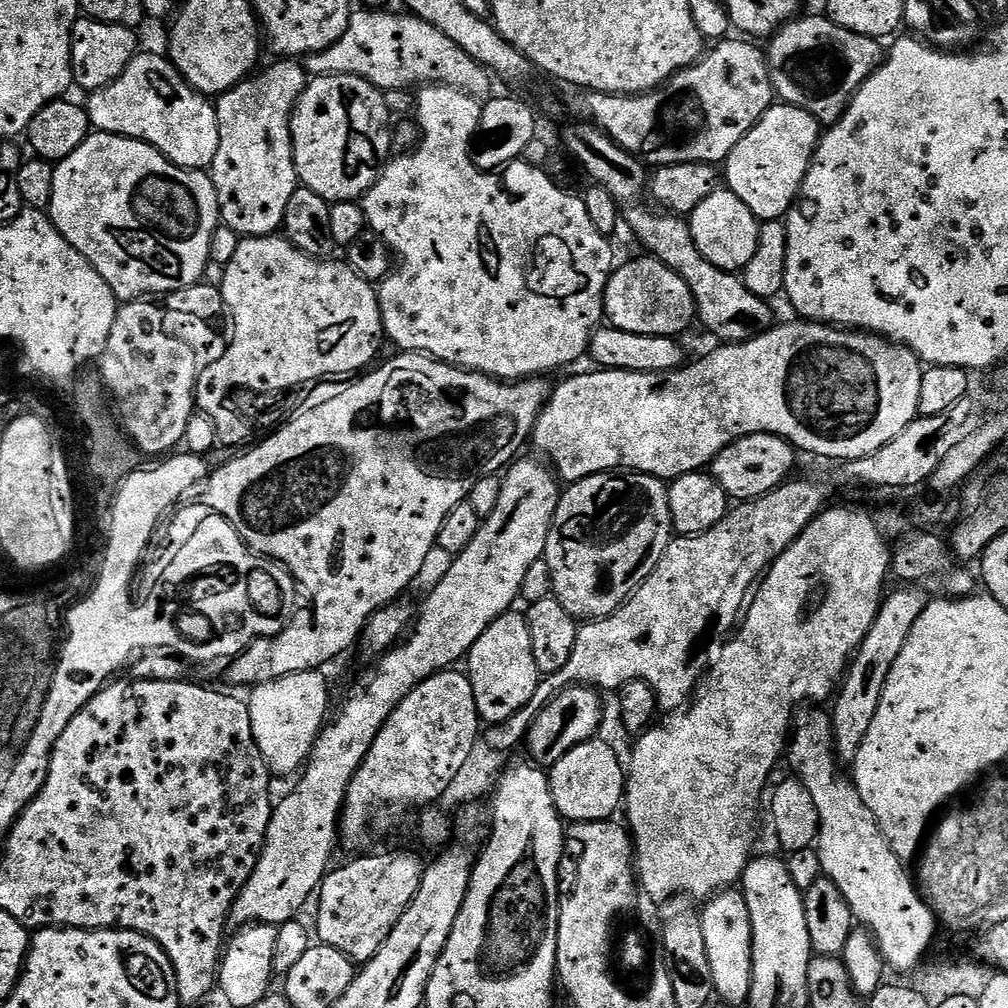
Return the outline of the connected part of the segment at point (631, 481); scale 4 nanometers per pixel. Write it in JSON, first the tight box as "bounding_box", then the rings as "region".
{"bounding_box":[543,470,674,621],"region":[[[620,470],[615,472],[599,472],[593,476],[587,476],[581,480],[569,483],[561,491],[560,501],[556,507],[556,513],[550,526],[550,534],[546,538],[543,559],[550,566],[550,578],[552,579],[552,595],[560,605],[581,621],[600,620],[611,612],[617,612],[620,605],[639,588],[644,579],[658,566],[666,546],[674,539],[674,529],[670,518],[670,498],[668,497],[668,484],[656,476],[647,476],[645,472],[633,472]]]}

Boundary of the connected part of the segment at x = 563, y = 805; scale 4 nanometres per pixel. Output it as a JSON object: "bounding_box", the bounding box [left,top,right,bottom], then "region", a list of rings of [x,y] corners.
{"bounding_box":[548,738,626,822],"region":[[[593,738],[584,744],[574,746],[557,764],[551,765],[548,781],[556,808],[561,817],[568,822],[583,822],[585,820],[612,820],[616,811],[621,811],[626,783],[626,768],[622,756],[615,752],[606,741]]]}

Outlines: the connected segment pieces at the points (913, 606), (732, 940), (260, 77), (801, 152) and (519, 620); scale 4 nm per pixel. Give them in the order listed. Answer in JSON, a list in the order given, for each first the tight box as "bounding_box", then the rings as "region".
[{"bounding_box":[830,586,929,766],"region":[[[900,586],[897,592],[889,591],[881,600],[878,614],[866,638],[860,643],[860,649],[852,657],[847,673],[839,685],[838,695],[835,697],[836,705],[833,706],[832,712],[830,711],[834,751],[843,763],[845,760],[845,765],[851,766],[856,760],[858,750],[862,750],[862,741],[866,739],[870,722],[874,722],[874,714],[882,702],[882,690],[886,686],[886,678],[890,678],[890,670],[894,670],[894,662],[898,662],[898,654],[902,654],[902,646],[906,646],[906,638],[910,638],[910,630],[914,630],[914,622],[918,622],[918,614],[926,610],[929,599],[929,593],[920,586]]]},{"bounding_box":[699,890,752,1005],"region":[[[721,890],[699,909],[699,913],[715,995],[728,1004],[747,1005],[752,989],[752,923],[743,891]]]},{"bounding_box":[210,58,310,238],"region":[[[280,58],[275,62],[277,64],[270,65],[265,72],[257,71],[228,92],[220,94],[214,104],[220,149],[218,154],[214,154],[210,175],[218,194],[223,227],[233,228],[242,238],[279,233],[284,226],[290,194],[294,194],[298,187],[296,163],[292,157],[292,111],[296,109],[298,98],[304,93],[310,77],[303,63],[295,59]]]},{"bounding_box":[722,103,822,222],"region":[[[773,103],[724,161],[722,176],[727,191],[742,198],[761,222],[787,217],[800,194],[821,135],[822,125],[815,116],[793,104]]]},{"bounding_box":[466,610,541,725],"region":[[[509,610],[504,612],[474,642],[466,657],[466,675],[470,686],[474,686],[474,702],[478,706],[478,714],[485,725],[506,722],[530,698],[534,698],[534,690],[541,682],[540,671],[534,662],[534,650],[530,650],[530,626],[528,617],[523,611]]]}]

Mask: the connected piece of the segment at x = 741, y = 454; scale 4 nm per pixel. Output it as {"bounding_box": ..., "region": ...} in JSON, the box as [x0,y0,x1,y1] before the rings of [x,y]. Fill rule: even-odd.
{"bounding_box":[710,432,798,501],"region":[[[755,432],[738,438],[722,449],[711,462],[710,474],[733,501],[756,500],[779,488],[795,473],[792,471],[796,468],[796,456],[798,457],[797,449],[782,437]]]}

